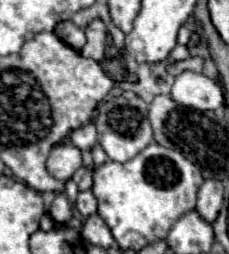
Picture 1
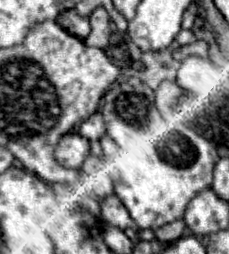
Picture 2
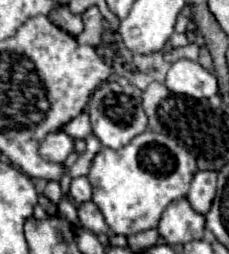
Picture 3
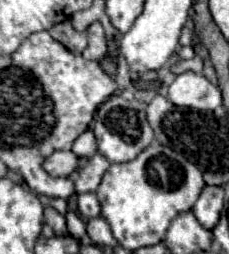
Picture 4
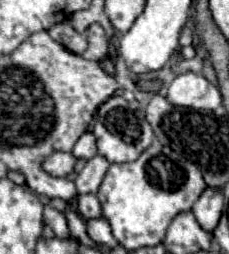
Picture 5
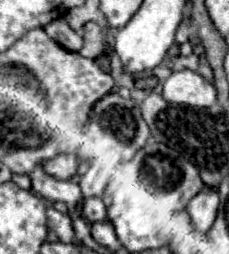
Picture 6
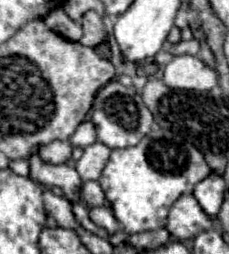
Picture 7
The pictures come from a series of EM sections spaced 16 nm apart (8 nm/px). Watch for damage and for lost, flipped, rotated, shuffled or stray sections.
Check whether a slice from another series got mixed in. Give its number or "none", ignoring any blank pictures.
none

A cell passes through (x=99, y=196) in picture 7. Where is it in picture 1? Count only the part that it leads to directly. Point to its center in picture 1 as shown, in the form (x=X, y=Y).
(x=87, y=204)

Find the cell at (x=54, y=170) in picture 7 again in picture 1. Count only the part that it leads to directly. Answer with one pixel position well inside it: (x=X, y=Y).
(x=21, y=105)

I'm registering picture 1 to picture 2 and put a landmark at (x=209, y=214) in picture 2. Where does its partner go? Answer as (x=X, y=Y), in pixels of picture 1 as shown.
(x=191, y=236)

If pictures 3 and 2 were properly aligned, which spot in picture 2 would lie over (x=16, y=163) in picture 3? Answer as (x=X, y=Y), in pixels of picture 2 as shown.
(x=31, y=169)

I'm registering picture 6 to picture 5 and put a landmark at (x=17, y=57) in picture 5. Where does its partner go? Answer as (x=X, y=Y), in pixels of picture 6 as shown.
(x=13, y=54)

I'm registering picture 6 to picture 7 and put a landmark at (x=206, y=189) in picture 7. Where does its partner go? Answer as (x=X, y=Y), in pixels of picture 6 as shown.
(x=200, y=206)

